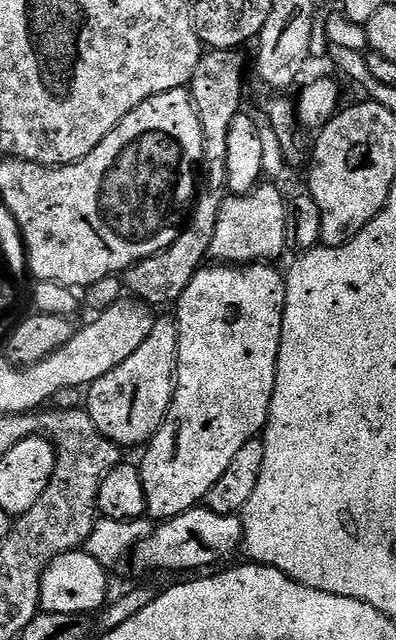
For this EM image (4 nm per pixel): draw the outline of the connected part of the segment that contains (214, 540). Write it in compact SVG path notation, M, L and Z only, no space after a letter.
M197 505L178 517L163 520L150 537L132 548L130 560L140 569L200 573L220 565L215 563L230 558L235 551L239 552L243 542L244 524L239 514L223 515L214 513L206 505Z

